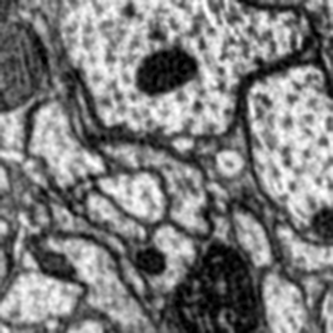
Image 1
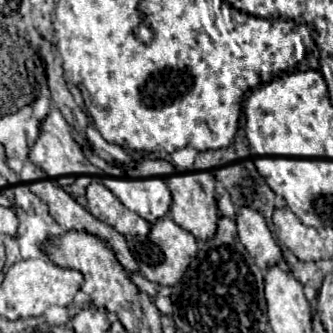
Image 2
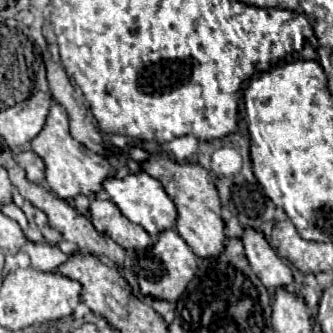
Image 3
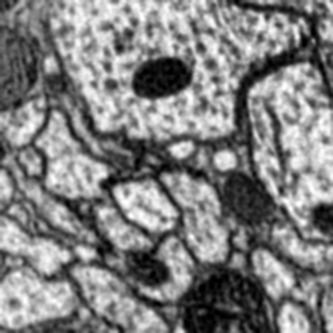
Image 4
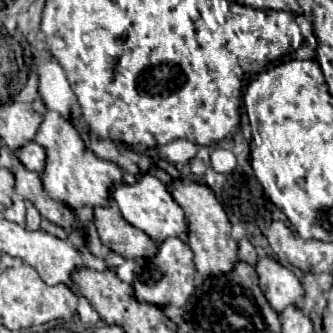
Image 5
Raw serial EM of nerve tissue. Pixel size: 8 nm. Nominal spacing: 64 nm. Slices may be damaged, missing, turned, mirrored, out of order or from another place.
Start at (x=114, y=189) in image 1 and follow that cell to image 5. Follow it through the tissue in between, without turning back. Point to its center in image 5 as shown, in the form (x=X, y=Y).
(x=149, y=206)

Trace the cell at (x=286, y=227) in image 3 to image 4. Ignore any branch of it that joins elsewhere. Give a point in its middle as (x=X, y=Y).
(x=315, y=257)

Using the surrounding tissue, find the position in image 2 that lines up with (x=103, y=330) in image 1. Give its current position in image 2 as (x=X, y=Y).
(x=102, y=319)

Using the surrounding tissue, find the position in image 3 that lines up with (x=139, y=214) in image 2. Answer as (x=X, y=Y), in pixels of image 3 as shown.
(x=140, y=223)

